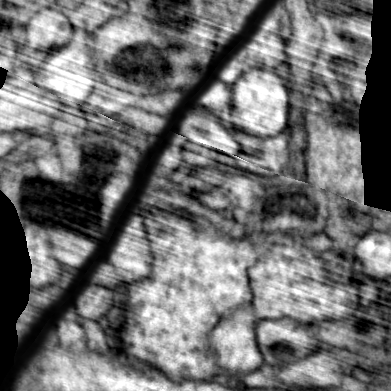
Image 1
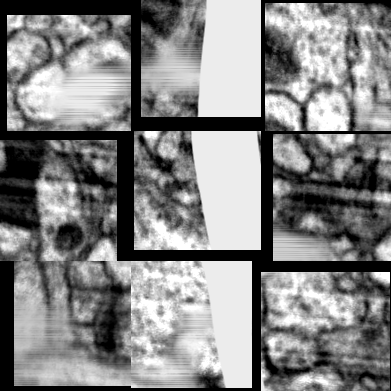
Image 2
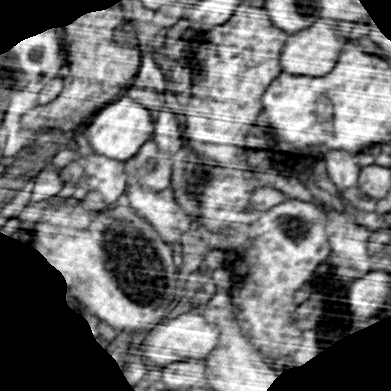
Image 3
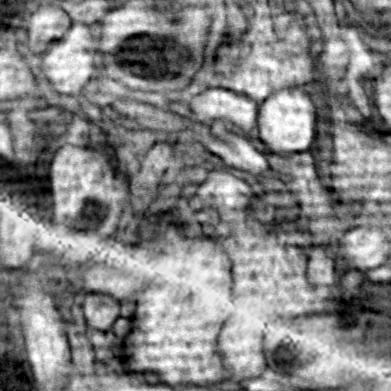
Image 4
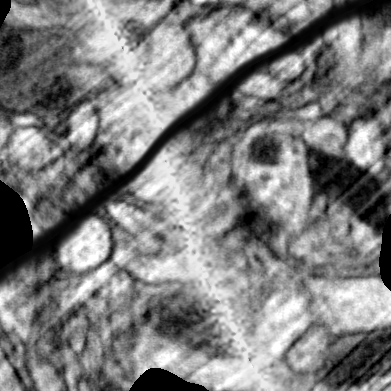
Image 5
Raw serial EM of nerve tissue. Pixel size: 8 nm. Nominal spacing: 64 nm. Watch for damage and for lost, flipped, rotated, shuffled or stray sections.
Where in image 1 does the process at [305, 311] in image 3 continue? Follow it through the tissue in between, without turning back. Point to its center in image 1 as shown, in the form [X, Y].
[67, 131]

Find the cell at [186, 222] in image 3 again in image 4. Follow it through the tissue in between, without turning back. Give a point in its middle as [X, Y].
[209, 106]

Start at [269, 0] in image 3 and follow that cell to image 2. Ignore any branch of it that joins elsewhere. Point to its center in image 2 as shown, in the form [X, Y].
[290, 352]

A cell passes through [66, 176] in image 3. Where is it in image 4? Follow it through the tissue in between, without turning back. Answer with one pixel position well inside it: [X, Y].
[281, 19]

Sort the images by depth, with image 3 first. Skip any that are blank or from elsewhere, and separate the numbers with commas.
3, 5, 4, 1, 2

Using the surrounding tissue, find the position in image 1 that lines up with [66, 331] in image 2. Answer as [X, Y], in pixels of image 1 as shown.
[72, 324]

